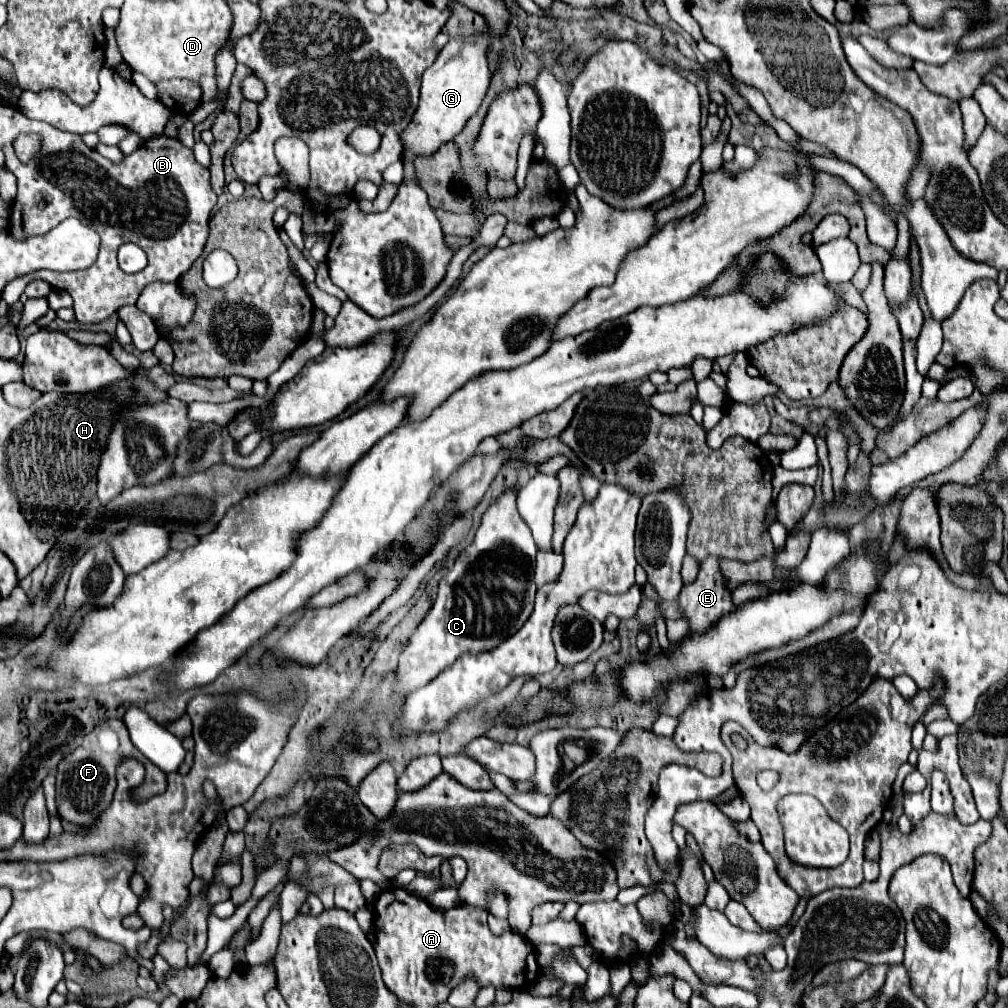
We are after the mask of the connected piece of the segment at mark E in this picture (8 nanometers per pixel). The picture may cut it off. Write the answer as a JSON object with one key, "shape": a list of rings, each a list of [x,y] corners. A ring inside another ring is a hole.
{"shape":[[[710,556],[700,564],[698,578],[690,584],[684,584],[680,592],[680,612],[682,618],[688,620],[688,632],[686,636],[692,636],[692,632],[704,632],[704,628],[710,628],[716,624],[714,620],[720,620],[720,616],[726,616],[728,612],[734,612],[736,604],[732,602],[732,590],[726,586],[726,578],[720,570],[720,558]]]}

